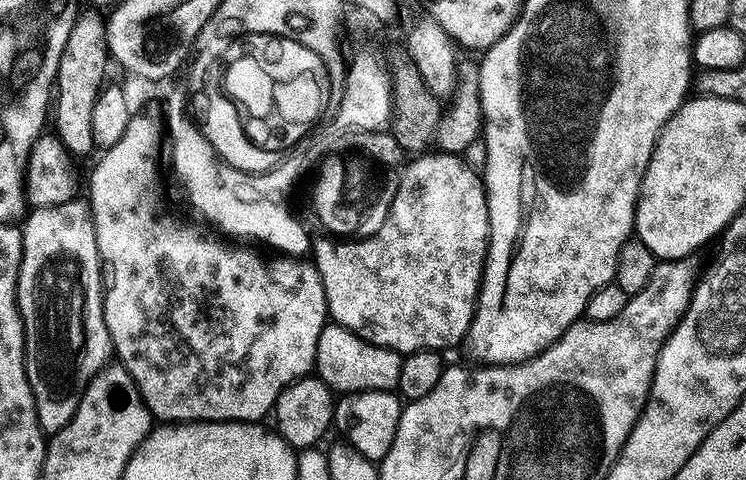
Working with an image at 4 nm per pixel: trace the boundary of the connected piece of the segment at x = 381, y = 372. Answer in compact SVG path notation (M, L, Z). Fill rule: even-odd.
M335 322L325 324L318 338L316 351L316 367L319 379L328 385L333 393L350 392L348 394L391 393L400 383L401 353L378 348L355 336L350 330L341 328Z

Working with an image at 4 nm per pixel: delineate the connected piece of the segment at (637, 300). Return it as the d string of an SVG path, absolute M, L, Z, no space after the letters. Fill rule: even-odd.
M685 258L683 260L666 260L662 266L654 270L650 282L639 294L629 299L626 310L618 314L616 320L606 322L577 322L564 332L563 336L544 352L544 359L537 360L529 368L520 368L520 374L531 376L540 373L549 379L557 379L558 374L566 373L576 375L578 382L584 388L592 388L596 396L600 396L599 407L603 411L604 429L606 429L607 445L606 454L615 458L624 451L624 443L628 440L635 422L632 416L640 419L648 397L652 395L652 379L656 374L656 363L660 357L660 351L664 348L668 336L680 325L684 312L692 301L692 292L698 281L696 274L695 259Z

